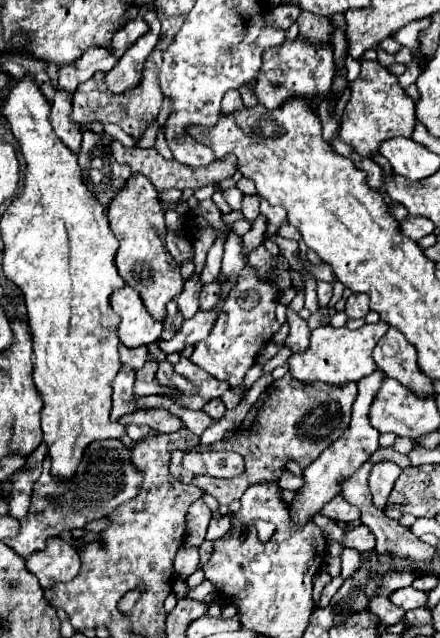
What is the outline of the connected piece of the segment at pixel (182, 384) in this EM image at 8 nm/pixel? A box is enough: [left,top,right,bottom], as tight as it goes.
[156,360,192,390]

